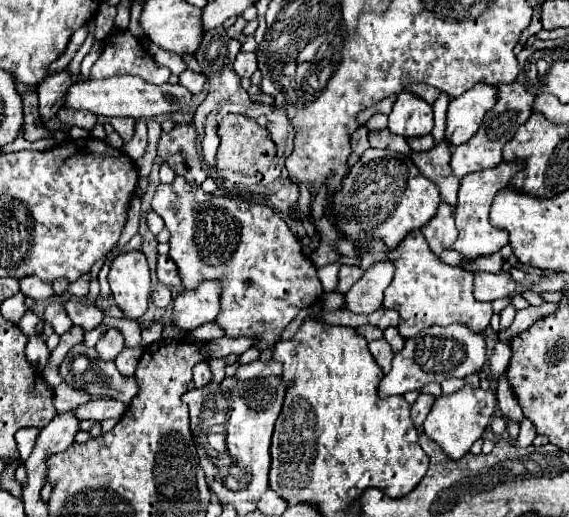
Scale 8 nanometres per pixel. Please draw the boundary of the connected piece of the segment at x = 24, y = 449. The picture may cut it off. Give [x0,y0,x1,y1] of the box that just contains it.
[16,429,40,459]

